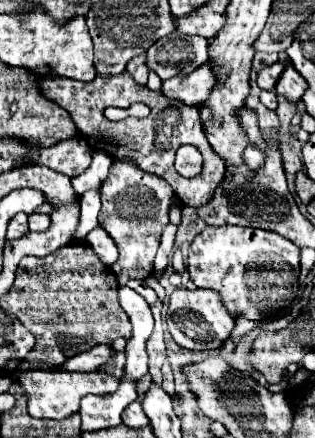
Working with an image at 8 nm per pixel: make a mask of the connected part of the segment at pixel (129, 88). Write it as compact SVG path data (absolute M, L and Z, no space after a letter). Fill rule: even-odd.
M126 71L120 75L98 75L88 85L64 77L44 77L38 81L38 89L48 101L54 101L70 113L72 121L76 123L78 135L84 137L94 151L102 149L114 161L128 161L142 171L162 177L170 183L170 187L174 187L184 205L200 207L208 203L208 199L212 199L212 191L222 181L226 167L224 161L212 151L212 147L208 147L208 141L204 139L204 131L200 127L200 115L196 115L196 107L182 107L182 103L166 101L162 93L138 85ZM136 102L149 107L148 117L126 117L122 121L110 121L104 115L104 109L108 106L127 109ZM182 145L194 145L204 157L202 173L194 179L186 179L174 169L174 155Z

